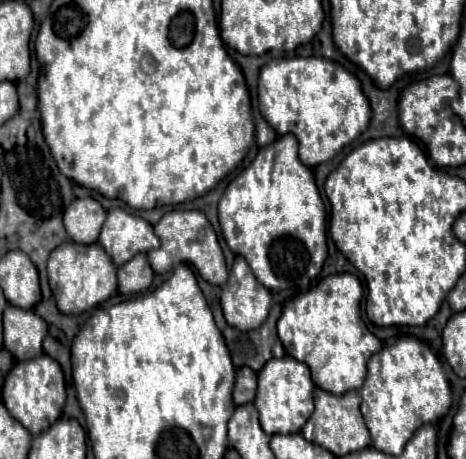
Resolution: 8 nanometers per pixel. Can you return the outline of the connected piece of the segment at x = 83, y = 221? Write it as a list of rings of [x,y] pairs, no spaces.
[[[76,198],[64,212],[66,232],[78,244],[94,244],[104,220],[106,210],[94,198]]]

